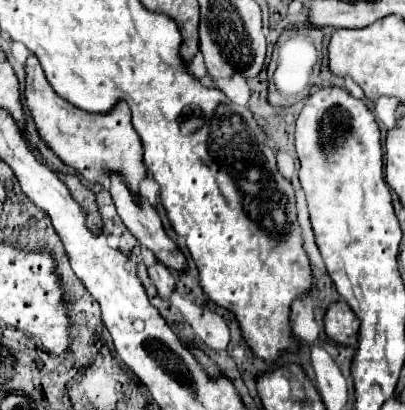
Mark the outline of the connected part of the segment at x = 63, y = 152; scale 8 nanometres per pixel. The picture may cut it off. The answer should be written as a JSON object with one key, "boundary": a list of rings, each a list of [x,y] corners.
{"boundary":[[[30,54],[26,62],[26,102],[44,142],[68,166],[76,168],[82,178],[90,182],[100,182],[104,172],[118,172],[122,174],[126,184],[130,184],[130,190],[138,194],[138,182],[146,178],[146,168],[142,164],[142,144],[130,122],[128,104],[118,104],[114,112],[108,112],[106,116],[88,114],[80,108],[74,108],[52,90],[34,54]]]}

